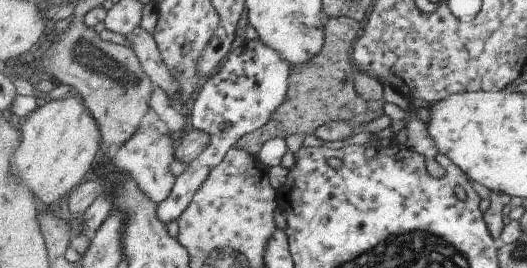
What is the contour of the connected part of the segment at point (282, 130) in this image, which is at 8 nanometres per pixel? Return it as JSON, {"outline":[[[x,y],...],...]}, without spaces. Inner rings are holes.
{"outline":[[[332,17],[326,23],[326,45],[320,52],[319,56],[312,58],[308,63],[295,65],[290,78],[290,89],[287,100],[279,106],[273,113],[271,120],[262,129],[264,132],[261,140],[241,140],[241,144],[237,144],[240,148],[249,151],[252,155],[260,156],[264,150],[264,146],[272,139],[277,137],[289,138],[291,134],[316,134],[318,129],[323,125],[327,125],[329,120],[344,120],[345,116],[349,116],[353,112],[355,118],[361,118],[363,123],[368,119],[377,119],[385,116],[385,99],[382,101],[369,101],[357,90],[355,81],[358,75],[354,60],[354,50],[357,39],[360,38],[365,24],[359,24],[358,20],[353,17]]]}

